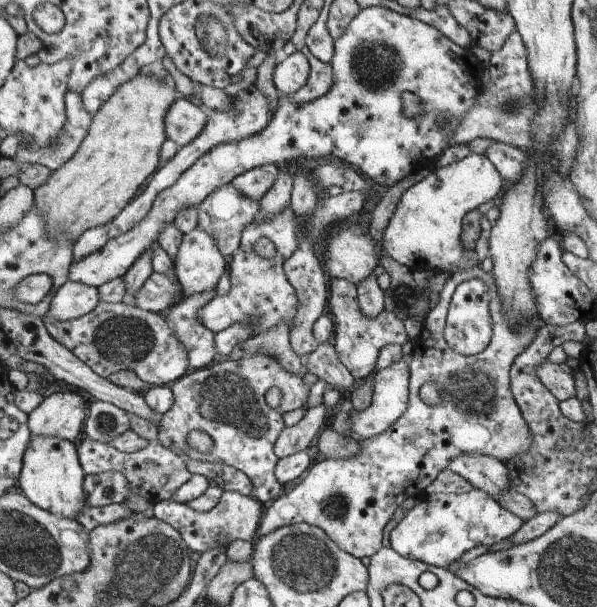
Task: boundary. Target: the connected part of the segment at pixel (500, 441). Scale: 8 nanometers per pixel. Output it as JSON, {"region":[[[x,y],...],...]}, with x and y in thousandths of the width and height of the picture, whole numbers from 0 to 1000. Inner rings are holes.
{"region":[[[797,435],[784,445],[759,446],[747,468],[735,476],[734,496],[724,502],[714,519],[702,555],[692,563],[692,582],[688,583],[692,598],[685,605],[685,674],[645,713],[633,715],[633,720],[628,722],[606,725],[603,748],[596,748],[590,755],[529,758],[519,769],[519,778],[513,781],[513,787],[489,811],[471,815],[452,837],[444,840],[424,895],[466,870],[509,860],[536,868],[573,906],[583,908],[595,919],[623,918],[642,903],[643,870],[667,834],[683,820],[709,819],[714,804],[730,791],[740,774],[749,773],[757,755],[769,751],[771,746],[804,748],[831,755],[848,766],[853,763],[861,766],[874,748],[881,748],[888,741],[891,715],[858,652],[854,623],[861,593],[888,570],[911,532],[899,521],[871,527],[871,530],[858,530],[854,524],[848,524],[848,511],[841,507],[841,491],[834,484],[831,458],[824,448],[807,445],[806,435]],[[787,458],[801,458],[817,471],[827,550],[821,567],[811,573],[809,580],[792,586],[776,586],[749,570],[742,540],[747,534],[757,483],[767,468],[787,461]],[[714,629],[727,629],[737,639],[740,659],[737,666],[720,669],[704,656],[702,639]]]}

